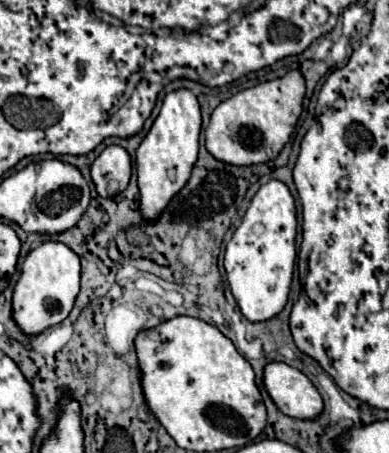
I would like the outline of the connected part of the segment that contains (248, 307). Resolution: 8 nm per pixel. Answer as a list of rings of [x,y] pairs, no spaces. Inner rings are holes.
[[[269,180],[253,196],[243,222],[225,248],[223,262],[231,292],[249,322],[265,322],[285,308],[297,256],[295,234],[295,200],[281,180]]]

